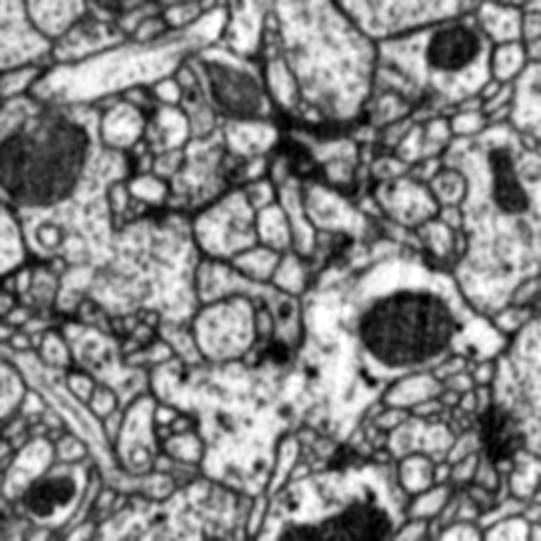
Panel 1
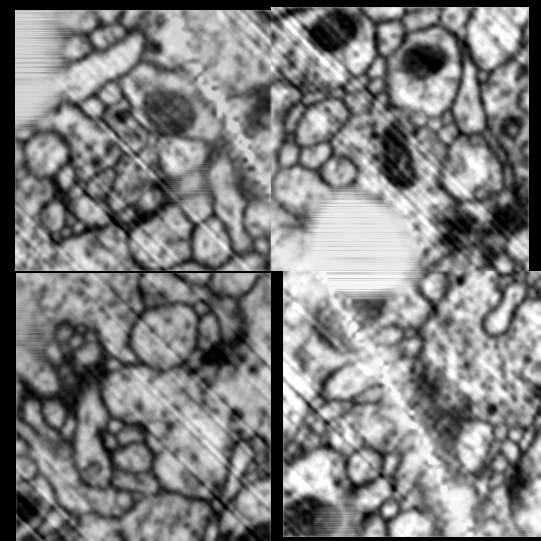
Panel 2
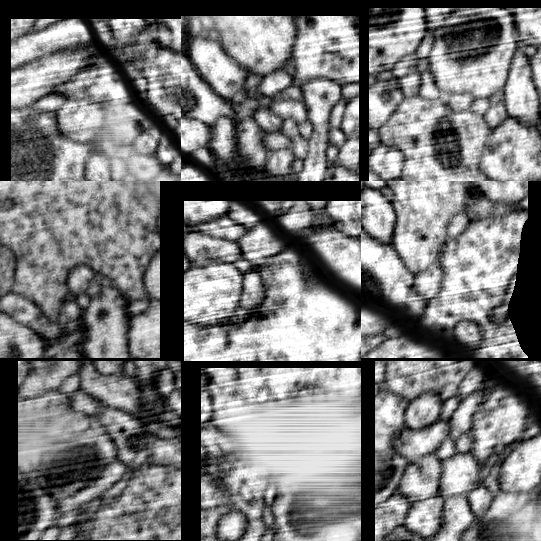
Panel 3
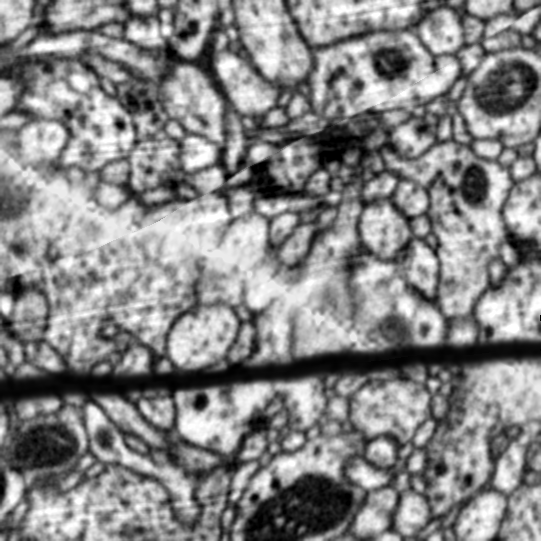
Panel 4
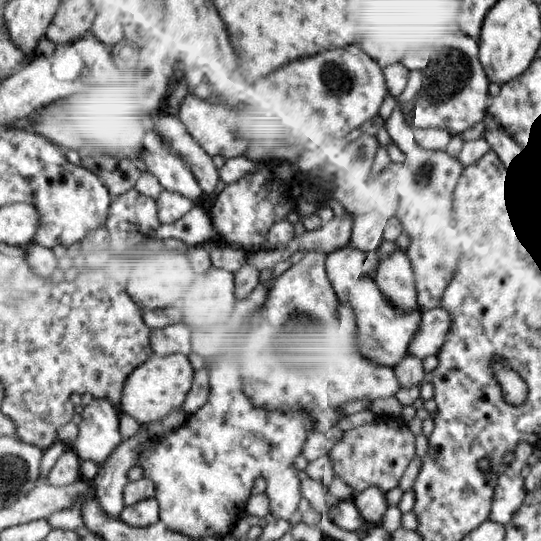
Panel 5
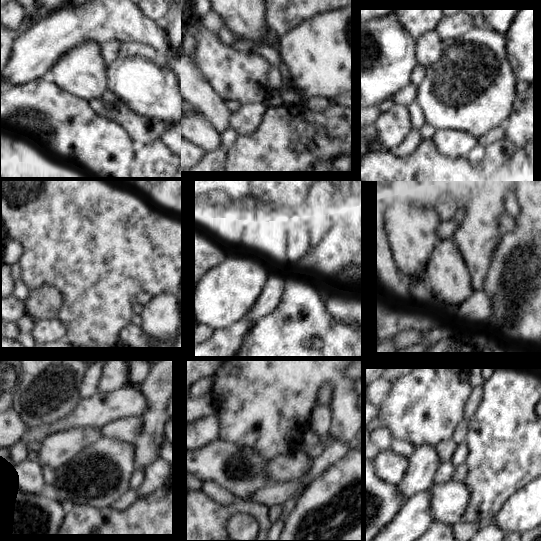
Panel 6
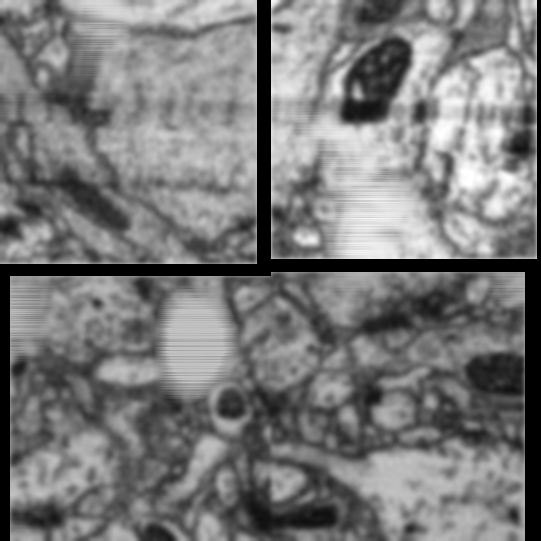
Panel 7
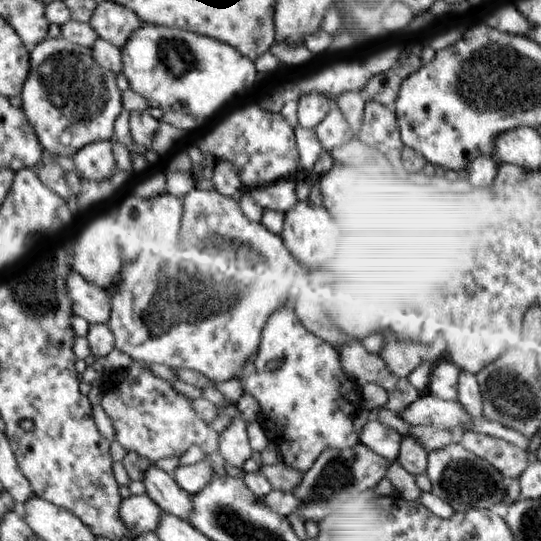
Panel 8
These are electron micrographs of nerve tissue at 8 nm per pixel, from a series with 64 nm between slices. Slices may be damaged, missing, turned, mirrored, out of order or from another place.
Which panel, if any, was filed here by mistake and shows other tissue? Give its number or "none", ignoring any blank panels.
7

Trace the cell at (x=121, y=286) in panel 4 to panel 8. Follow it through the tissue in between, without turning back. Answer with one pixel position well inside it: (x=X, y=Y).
(x=485, y=257)

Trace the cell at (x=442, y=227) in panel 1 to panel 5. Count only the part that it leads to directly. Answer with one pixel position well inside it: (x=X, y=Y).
(x=395, y=276)

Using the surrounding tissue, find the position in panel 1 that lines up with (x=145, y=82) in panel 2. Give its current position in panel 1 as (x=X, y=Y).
(x=222, y=66)

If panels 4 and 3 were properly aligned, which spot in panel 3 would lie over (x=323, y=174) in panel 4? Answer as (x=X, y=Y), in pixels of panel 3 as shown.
(x=291, y=156)

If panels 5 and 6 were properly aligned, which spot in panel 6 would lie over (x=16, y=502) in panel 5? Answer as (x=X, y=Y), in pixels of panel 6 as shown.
(x=63, y=410)

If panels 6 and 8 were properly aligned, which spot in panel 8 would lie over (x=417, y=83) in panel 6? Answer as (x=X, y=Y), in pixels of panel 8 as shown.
(x=121, y=91)

